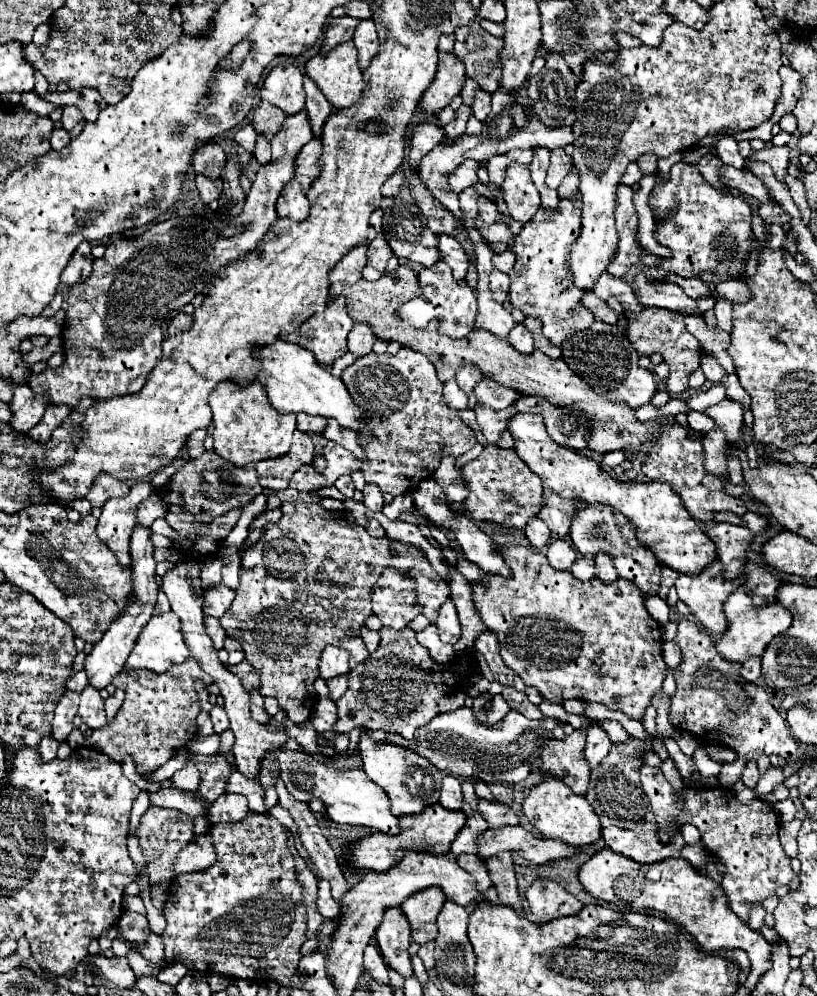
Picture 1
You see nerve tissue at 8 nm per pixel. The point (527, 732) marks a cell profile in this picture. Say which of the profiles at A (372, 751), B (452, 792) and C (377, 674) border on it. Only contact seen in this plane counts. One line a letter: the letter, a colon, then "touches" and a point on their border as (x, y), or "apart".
A: touches (429, 761)
B: touches (453, 774)
C: touches (425, 724)

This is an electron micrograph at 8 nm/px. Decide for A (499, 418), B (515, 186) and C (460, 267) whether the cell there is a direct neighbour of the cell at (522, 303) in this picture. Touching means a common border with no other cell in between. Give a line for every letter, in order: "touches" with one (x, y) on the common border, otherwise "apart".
A: apart
B: touches (534, 215)
C: apart

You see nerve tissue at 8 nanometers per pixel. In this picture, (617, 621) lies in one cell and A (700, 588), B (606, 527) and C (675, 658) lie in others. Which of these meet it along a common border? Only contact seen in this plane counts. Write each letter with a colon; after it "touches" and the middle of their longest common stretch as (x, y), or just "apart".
A: apart
B: touches (632, 582)
C: touches (662, 655)

